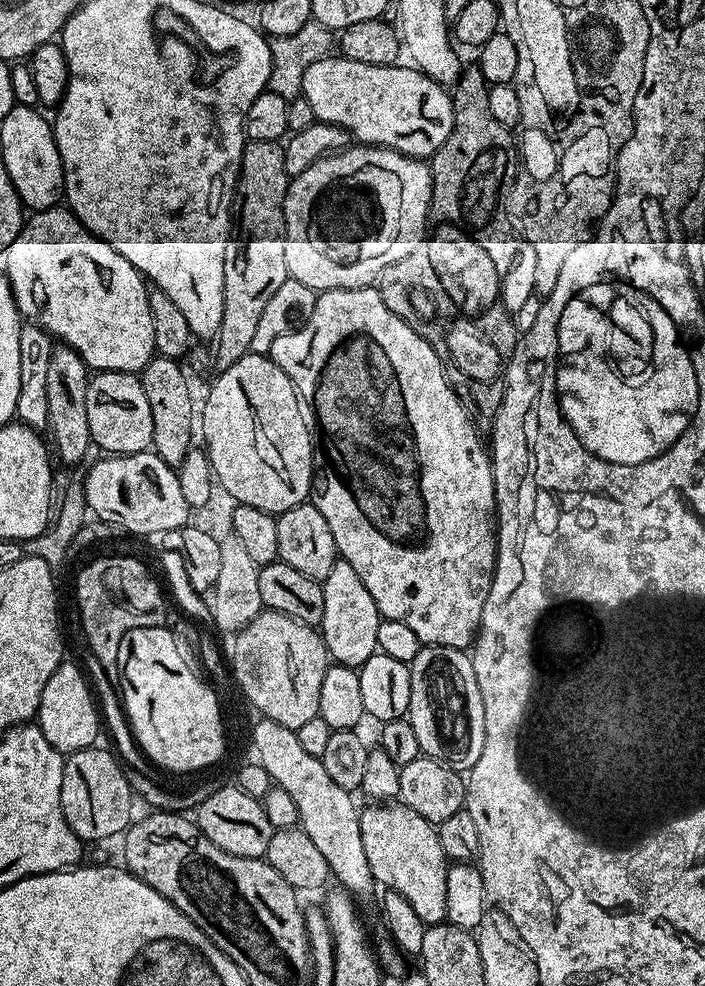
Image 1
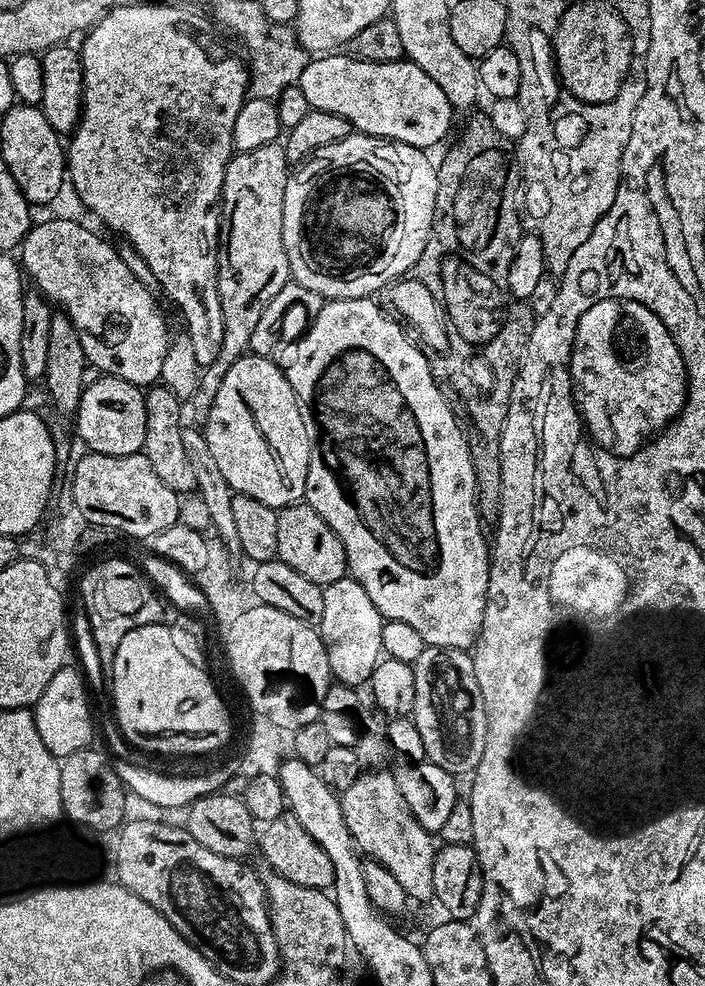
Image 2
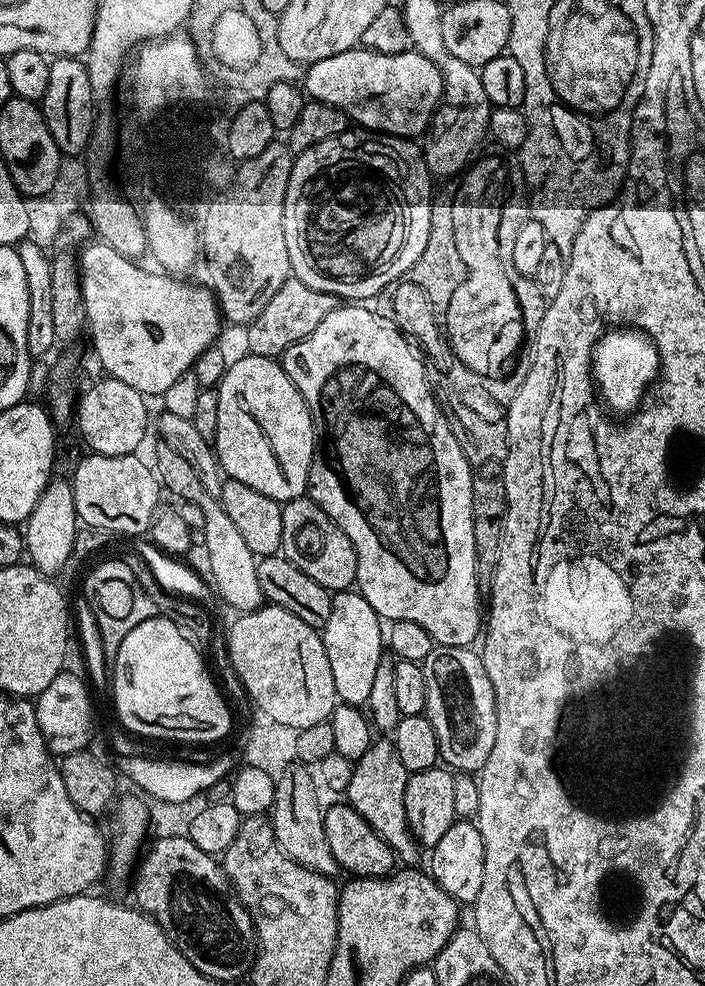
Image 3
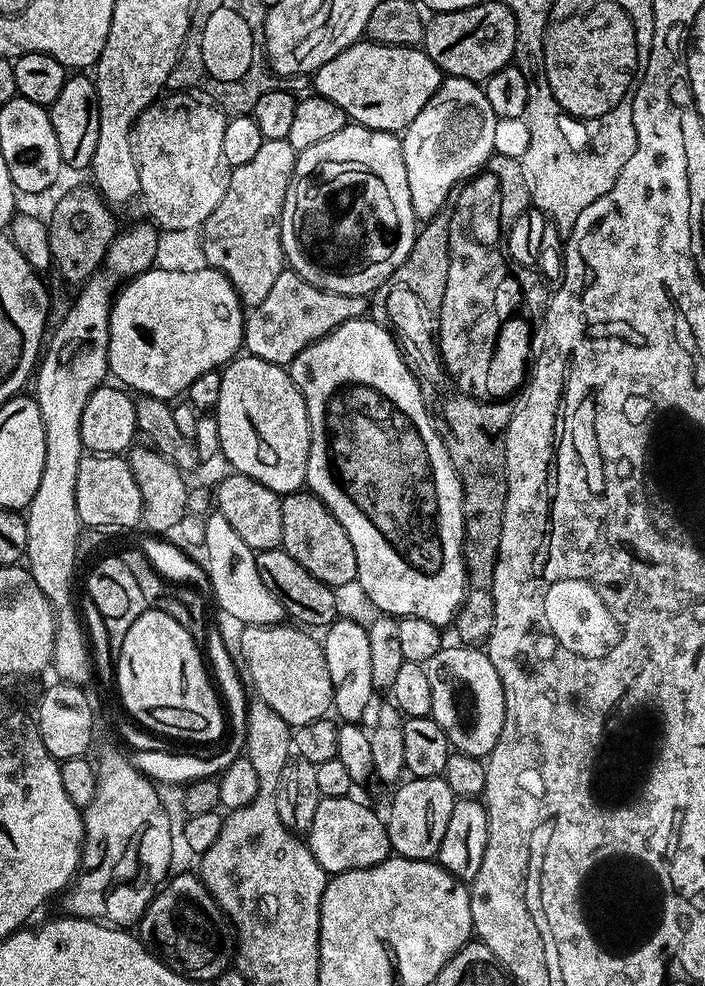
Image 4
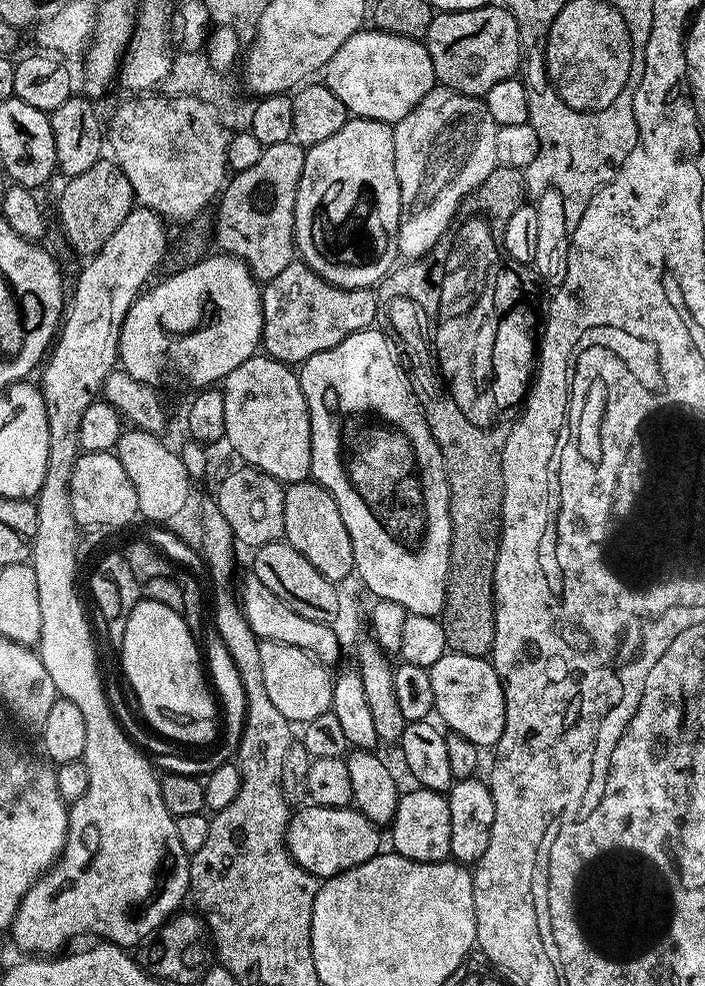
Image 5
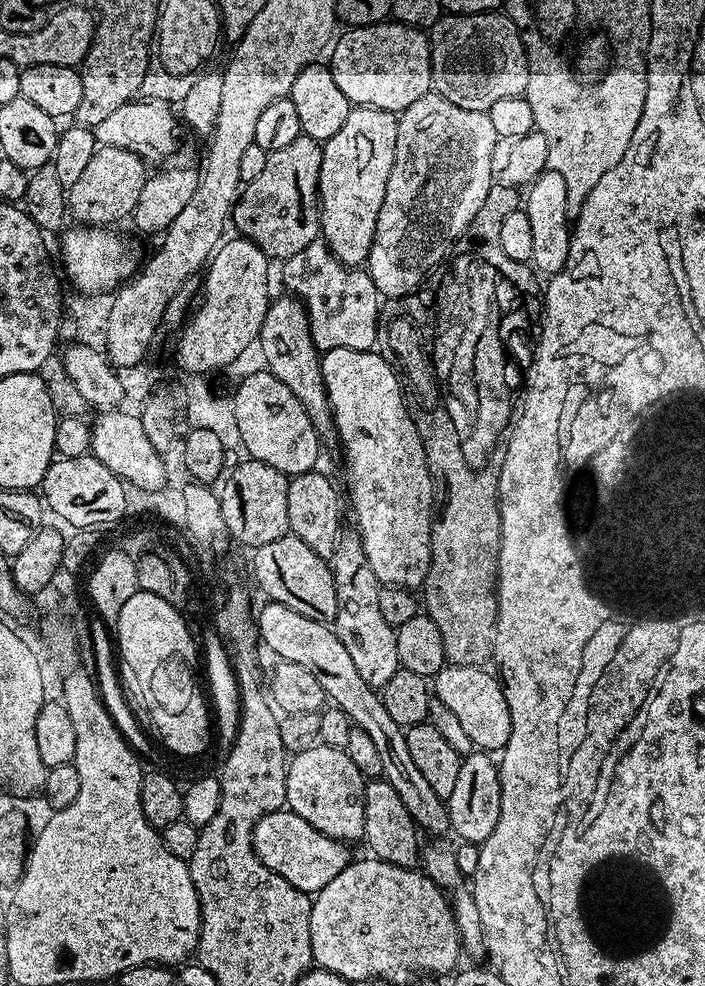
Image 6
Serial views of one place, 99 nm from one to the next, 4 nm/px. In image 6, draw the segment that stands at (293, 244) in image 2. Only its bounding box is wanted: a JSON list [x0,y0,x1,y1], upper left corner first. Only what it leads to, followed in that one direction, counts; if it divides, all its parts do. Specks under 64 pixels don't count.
[320,106,397,266]

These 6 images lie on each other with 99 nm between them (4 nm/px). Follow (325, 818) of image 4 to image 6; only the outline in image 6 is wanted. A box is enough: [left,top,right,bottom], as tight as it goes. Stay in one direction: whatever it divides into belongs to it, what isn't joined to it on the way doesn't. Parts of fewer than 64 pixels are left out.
[252,810,354,894]

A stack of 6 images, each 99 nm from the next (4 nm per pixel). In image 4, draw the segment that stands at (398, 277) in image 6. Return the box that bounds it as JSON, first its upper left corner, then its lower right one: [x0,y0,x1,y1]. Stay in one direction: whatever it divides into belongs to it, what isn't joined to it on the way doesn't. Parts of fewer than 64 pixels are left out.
[400,76,498,218]

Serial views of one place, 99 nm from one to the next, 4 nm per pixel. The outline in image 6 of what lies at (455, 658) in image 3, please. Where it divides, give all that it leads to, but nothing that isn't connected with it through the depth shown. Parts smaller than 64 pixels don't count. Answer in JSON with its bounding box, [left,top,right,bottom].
[434,664,510,754]

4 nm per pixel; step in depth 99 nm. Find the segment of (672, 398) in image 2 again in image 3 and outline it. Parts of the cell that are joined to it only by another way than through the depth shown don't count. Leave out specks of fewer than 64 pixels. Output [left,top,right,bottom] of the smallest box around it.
[590,326,661,408]

